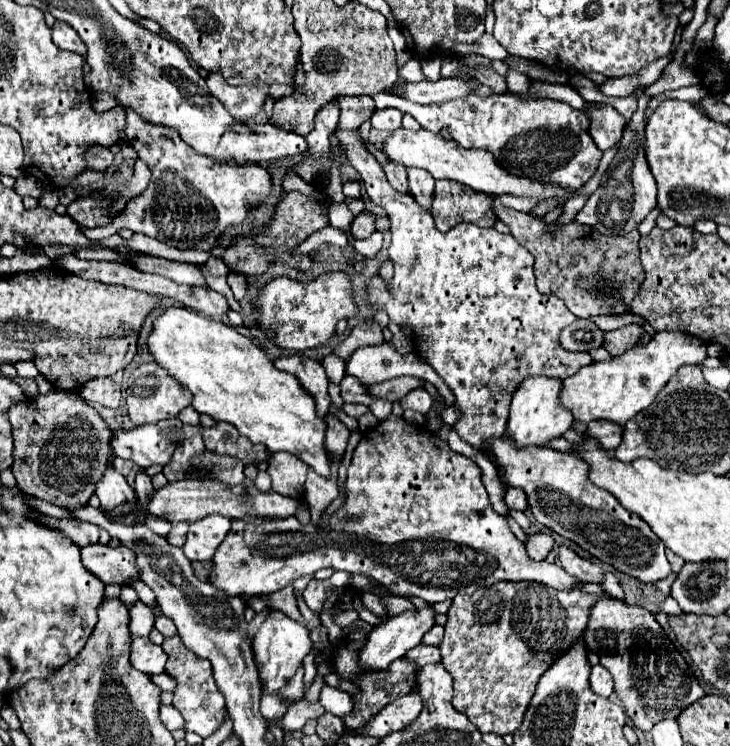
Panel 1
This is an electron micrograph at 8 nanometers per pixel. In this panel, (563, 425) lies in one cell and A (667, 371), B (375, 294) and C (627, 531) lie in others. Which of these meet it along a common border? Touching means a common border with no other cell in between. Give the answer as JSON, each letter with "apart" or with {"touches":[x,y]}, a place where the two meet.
{"A":{"touches":[561,405]},"B":{"touches":[516,389]},"C":{"touches":[523,447]}}

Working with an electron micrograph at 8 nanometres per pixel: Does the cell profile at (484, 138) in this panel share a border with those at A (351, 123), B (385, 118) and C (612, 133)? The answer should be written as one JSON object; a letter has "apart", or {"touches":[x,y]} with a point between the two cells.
{"A":{"touches":[372,101]},"B":{"touches":[392,107]},"C":{"touches":[589,133]}}

